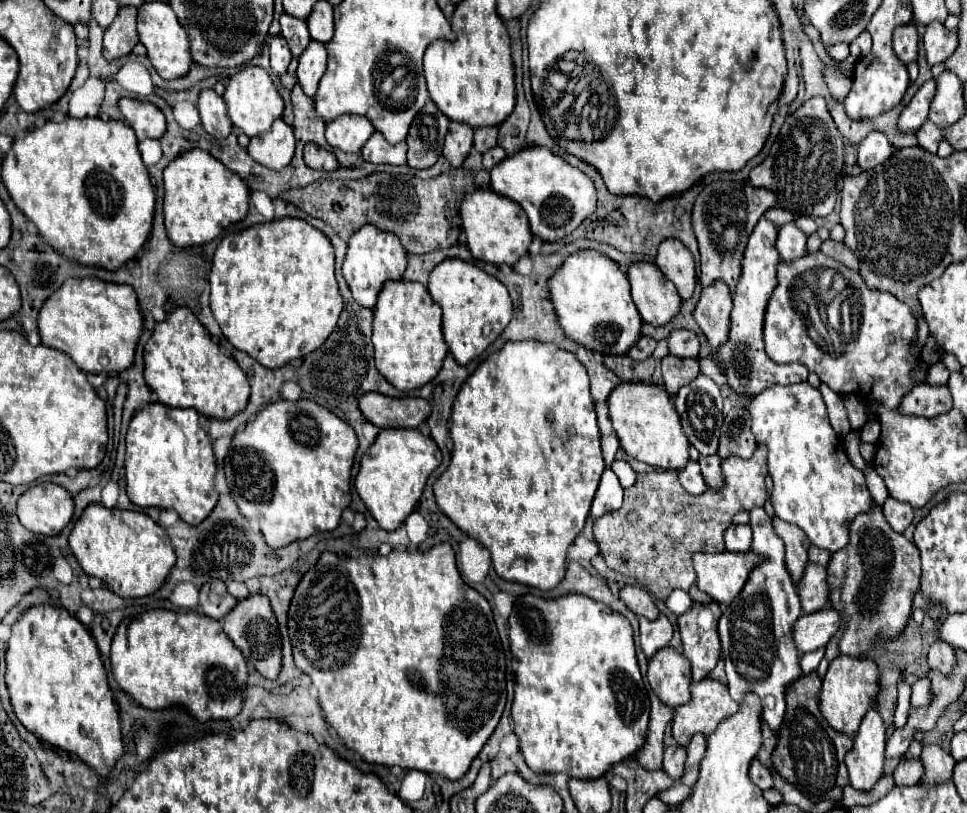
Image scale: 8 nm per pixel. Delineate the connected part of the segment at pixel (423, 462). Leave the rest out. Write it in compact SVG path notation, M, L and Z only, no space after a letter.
M384 428L362 456L360 470L354 478L354 488L374 520L390 532L396 530L416 508L428 476L438 468L440 462L442 454L430 436L422 434L420 430Z

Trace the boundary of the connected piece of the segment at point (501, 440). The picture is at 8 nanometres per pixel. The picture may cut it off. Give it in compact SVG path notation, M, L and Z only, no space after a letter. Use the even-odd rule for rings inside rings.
M506 342L462 384L452 406L450 438L454 442L450 466L434 482L438 508L490 550L498 576L540 590L554 588L564 576L568 546L584 528L604 472L586 368L556 344Z

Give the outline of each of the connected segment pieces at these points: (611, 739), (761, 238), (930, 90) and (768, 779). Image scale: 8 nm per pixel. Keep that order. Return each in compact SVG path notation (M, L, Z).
M518 596L508 622L512 670L516 676L512 722L526 764L534 772L564 772L576 778L600 778L606 770L636 754L648 728L648 694L638 670L632 628L624 616L586 596Z
M760 218L754 232L750 234L746 250L744 250L744 274L740 278L740 288L736 288L736 292L732 292L732 296L734 296L732 298L734 300L732 332L730 332L728 344L724 344L724 348L720 348L720 360L724 360L724 364L728 364L728 372L726 372L728 384L740 396L744 396L744 394L756 396L770 384L804 382L808 376L808 368L804 368L800 364L780 366L780 364L772 362L764 352L764 340L762 340L764 308L766 308L768 296L772 294L772 290L776 286L776 264L780 262L780 256L774 248L776 232L778 232L778 228L770 220Z
M934 78L928 80L910 100L910 104L902 110L900 120L898 120L898 128L902 132L916 132L928 118L928 110L930 110L930 102L934 98L936 92L936 82Z
M752 760L752 764L750 764L750 780L762 790L772 788L772 774L770 774L770 770L766 766L762 766L758 760Z

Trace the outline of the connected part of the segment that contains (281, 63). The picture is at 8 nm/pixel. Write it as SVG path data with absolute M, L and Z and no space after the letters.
M270 36L268 38L268 48L270 48L270 68L274 74L284 74L290 60L292 60L292 52L288 48L288 42L284 40L284 36Z

